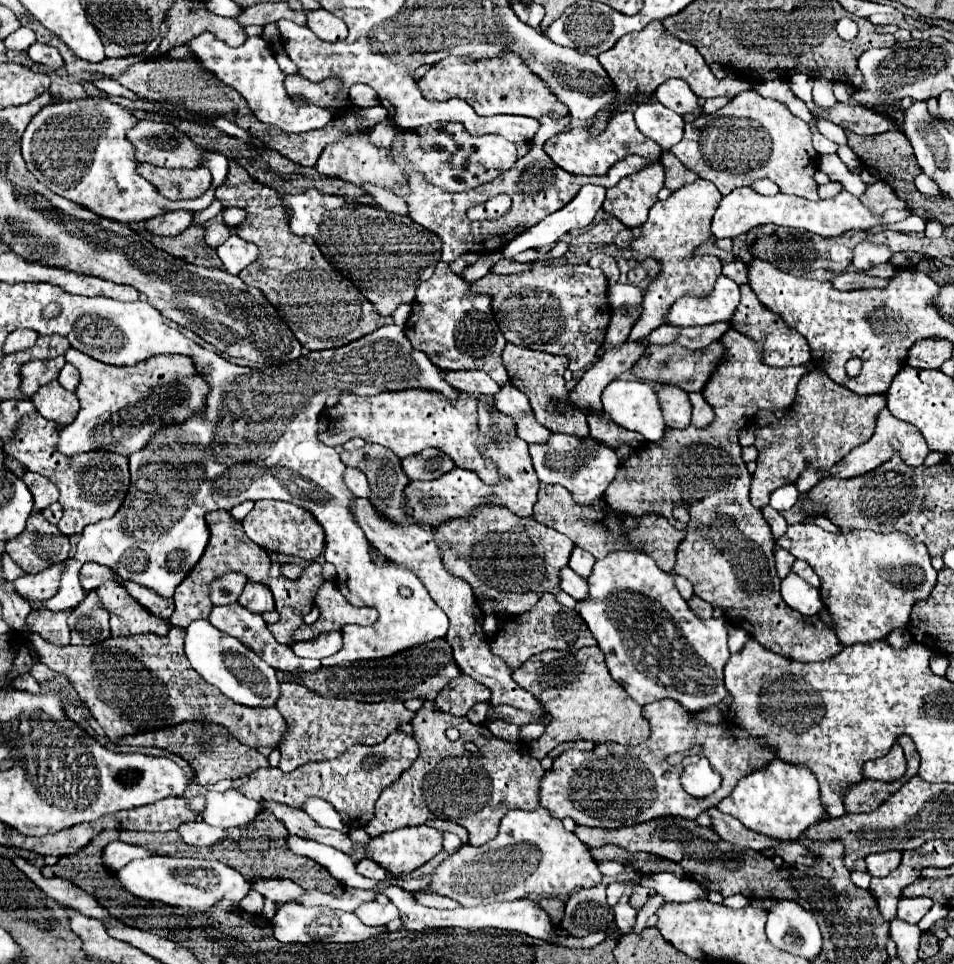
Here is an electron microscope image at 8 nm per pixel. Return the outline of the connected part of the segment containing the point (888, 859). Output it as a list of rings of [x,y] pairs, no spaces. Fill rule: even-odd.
[[[881,852],[881,854],[869,854],[865,858],[867,872],[871,876],[887,876],[893,872],[901,862],[901,852]]]

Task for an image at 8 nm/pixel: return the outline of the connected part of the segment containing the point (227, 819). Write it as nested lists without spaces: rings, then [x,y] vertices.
[[[229,788],[225,792],[209,792],[205,798],[207,806],[203,820],[219,828],[245,826],[253,822],[253,818],[263,810],[259,802],[245,798],[237,788]]]

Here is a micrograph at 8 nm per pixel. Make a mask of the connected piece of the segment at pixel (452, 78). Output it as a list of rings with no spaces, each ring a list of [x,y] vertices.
[[[505,54],[503,58],[489,58],[477,62],[465,62],[463,58],[449,56],[439,64],[431,66],[427,74],[417,82],[421,94],[427,100],[449,100],[461,98],[475,108],[479,116],[493,116],[493,114],[519,114],[529,118],[563,118],[569,114],[567,106],[563,106],[543,82],[523,64],[521,58],[515,54]]]

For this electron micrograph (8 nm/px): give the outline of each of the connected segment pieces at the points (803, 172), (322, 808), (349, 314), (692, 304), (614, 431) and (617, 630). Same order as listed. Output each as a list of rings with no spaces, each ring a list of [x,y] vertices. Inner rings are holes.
[[[753,90],[747,92],[745,96],[739,96],[731,100],[725,108],[717,110],[715,114],[707,116],[701,114],[695,118],[691,124],[685,124],[685,134],[679,144],[671,148],[671,152],[689,168],[693,170],[699,178],[709,180],[717,186],[717,190],[727,196],[735,188],[749,186],[753,180],[759,178],[769,178],[775,182],[783,194],[789,196],[801,196],[807,200],[819,200],[817,194],[817,184],[813,182],[813,174],[819,166],[819,154],[815,152],[811,144],[811,130],[809,124],[803,122],[801,118],[793,116],[783,104],[771,98],[761,98]]]
[[[311,798],[307,800],[305,808],[303,808],[319,826],[325,826],[325,828],[333,828],[333,830],[343,830],[345,834],[349,834],[347,826],[343,826],[339,814],[335,812],[335,808],[331,804],[327,804],[325,800],[321,798]]]
[[[229,162],[227,180],[215,190],[215,197],[223,207],[236,206],[248,213],[245,222],[237,226],[239,238],[255,242],[261,250],[261,258],[239,276],[245,284],[259,288],[267,296],[301,346],[307,350],[339,348],[371,334],[383,324],[393,324],[391,316],[377,314],[373,304],[343,278],[339,270],[331,268],[313,238],[291,232],[287,210],[283,210],[283,198],[273,188],[255,182],[237,162]]]
[[[719,276],[711,296],[679,298],[669,308],[667,324],[705,326],[705,324],[715,324],[715,322],[731,322],[737,304],[739,304],[739,286],[725,276]]]
[[[587,414],[587,424],[589,424],[591,440],[603,442],[603,446],[611,446],[613,450],[617,450],[623,444],[635,448],[641,442],[645,442],[645,438],[639,436],[637,432],[623,430],[617,424],[613,424],[609,418],[599,416],[599,414]]]
[[[619,550],[597,560],[589,578],[589,598],[577,602],[575,610],[587,622],[589,630],[605,652],[605,662],[611,676],[627,690],[641,706],[655,700],[671,698],[687,712],[701,712],[719,704],[729,692],[723,682],[723,668],[729,658],[727,650],[727,620],[697,618],[673,584],[673,576],[659,570],[651,556],[643,552]]]

